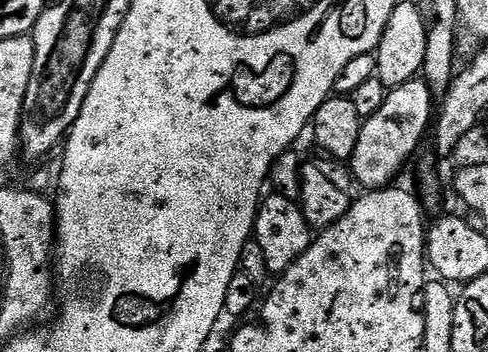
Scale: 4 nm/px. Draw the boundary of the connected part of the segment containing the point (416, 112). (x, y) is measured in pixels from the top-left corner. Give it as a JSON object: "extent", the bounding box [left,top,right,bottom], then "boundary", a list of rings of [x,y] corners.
{"extent":[348,78,436,189],"boundary":[[[421,78],[387,90],[384,105],[363,122],[356,149],[348,160],[348,166],[354,170],[354,179],[362,189],[381,189],[397,180],[394,178],[401,173],[402,166],[419,154],[422,138],[425,135],[427,138],[431,130],[435,111],[436,102],[429,85]]]}

